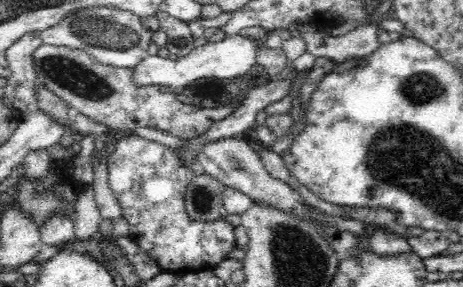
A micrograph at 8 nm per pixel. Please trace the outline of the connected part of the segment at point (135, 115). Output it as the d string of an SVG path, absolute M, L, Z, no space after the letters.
M41 44L35 52L33 52L34 68L38 77L38 82L45 85L51 92L61 97L68 105L77 109L80 114L83 114L99 124L106 124L121 133L130 133L135 128L156 128L169 132L173 136L178 136L180 139L191 139L195 136L201 136L203 132L207 132L210 126L215 122L219 122L230 116L237 108L237 102L241 102L237 95L232 103L225 106L217 106L217 108L197 108L188 104L179 102L171 87L163 86L137 86L132 81L134 68L112 67L98 60L83 50L75 50L74 48L51 46L50 44Z

